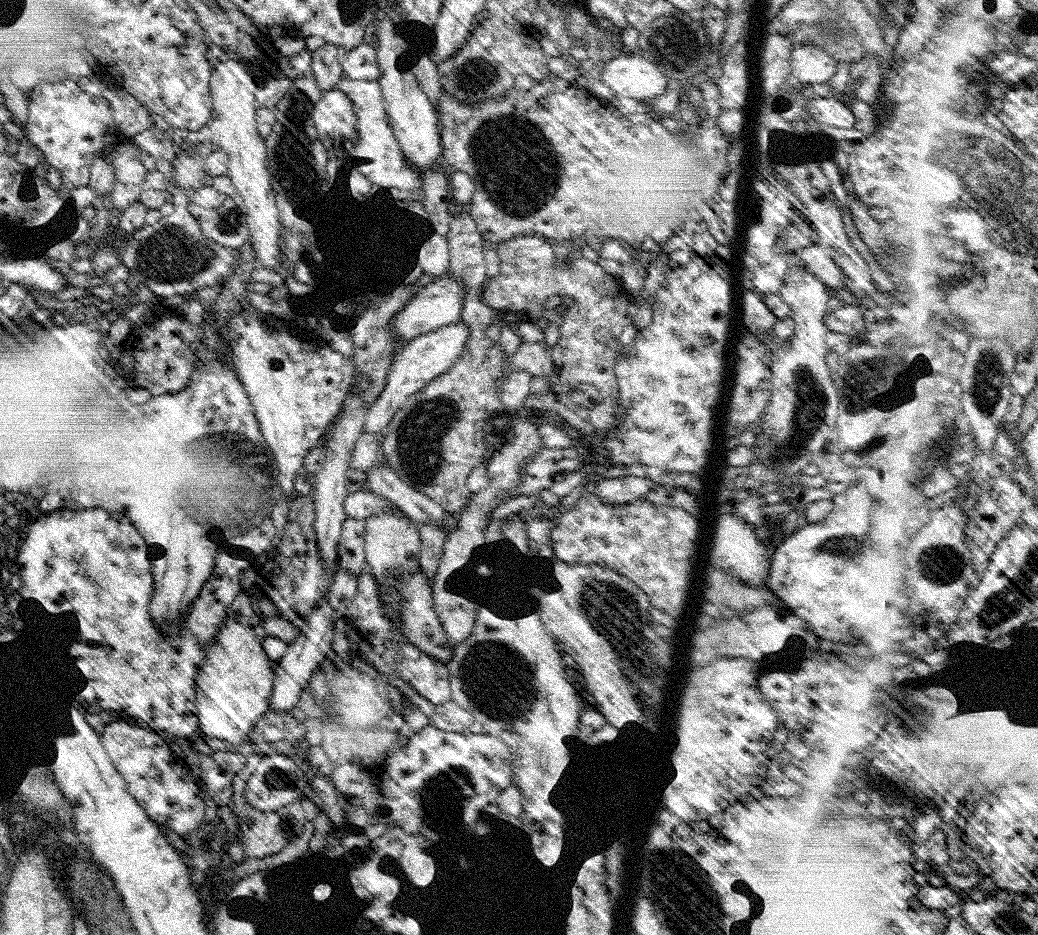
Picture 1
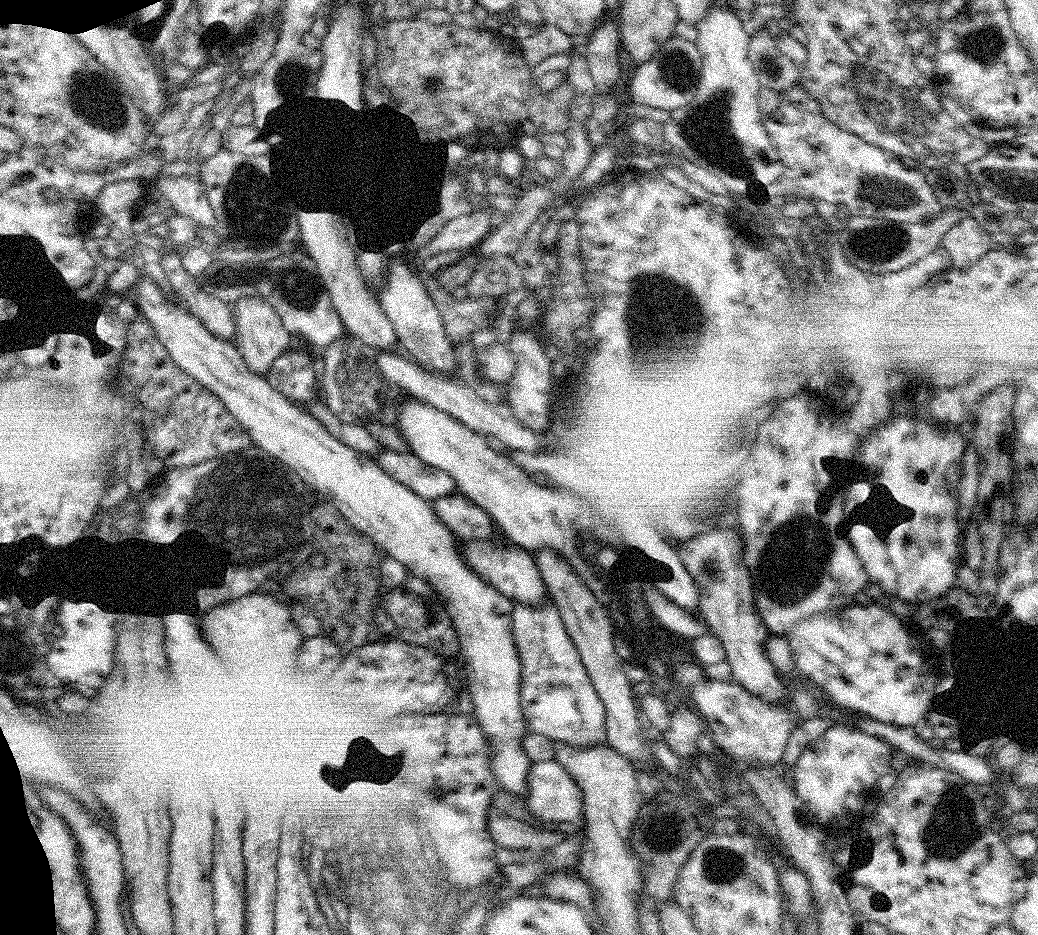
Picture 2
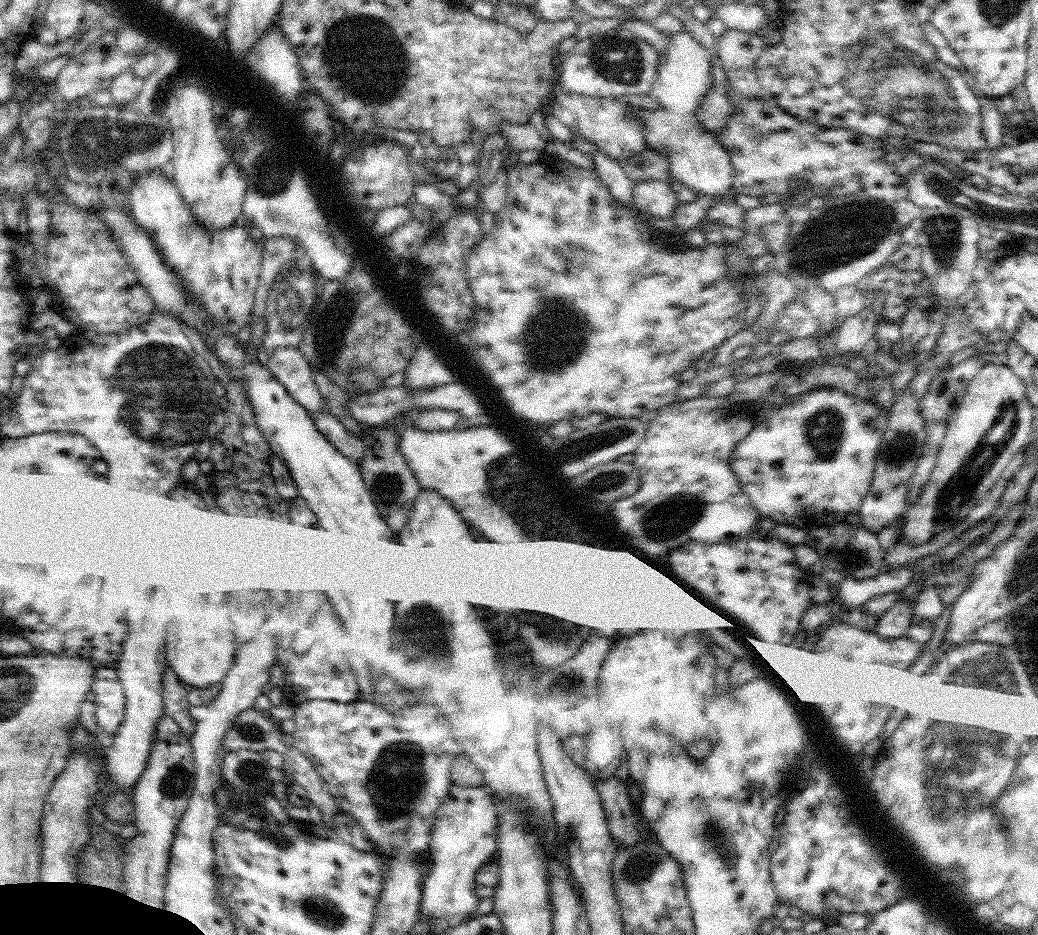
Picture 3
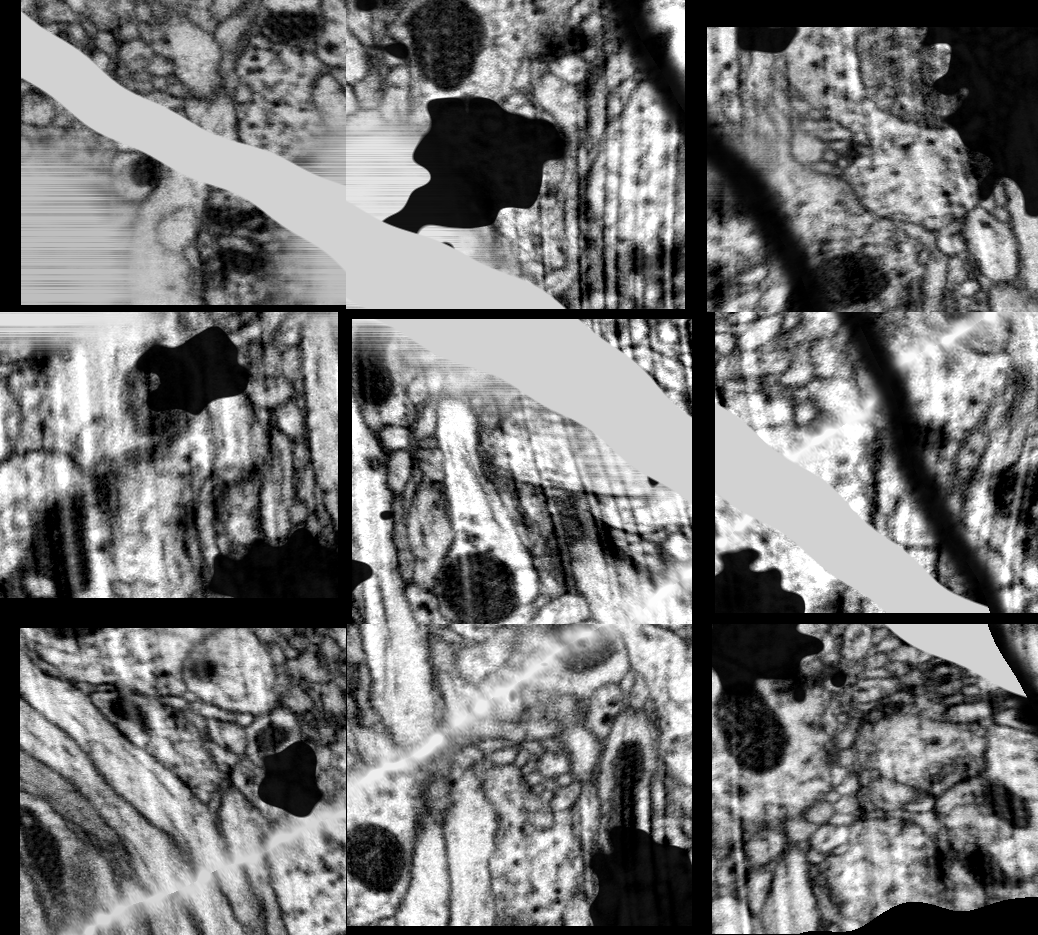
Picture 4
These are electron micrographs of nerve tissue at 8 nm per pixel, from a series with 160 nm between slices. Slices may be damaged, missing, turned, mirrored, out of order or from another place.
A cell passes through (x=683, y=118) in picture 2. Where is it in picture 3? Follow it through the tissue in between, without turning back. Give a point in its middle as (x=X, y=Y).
(x=697, y=157)

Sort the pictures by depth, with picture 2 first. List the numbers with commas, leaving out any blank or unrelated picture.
2, 3, 1, 4

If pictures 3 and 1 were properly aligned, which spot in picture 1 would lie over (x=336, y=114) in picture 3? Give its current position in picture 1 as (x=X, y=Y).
(x=488, y=203)

